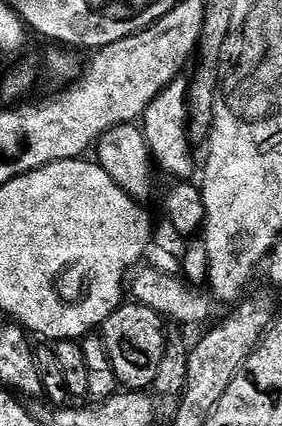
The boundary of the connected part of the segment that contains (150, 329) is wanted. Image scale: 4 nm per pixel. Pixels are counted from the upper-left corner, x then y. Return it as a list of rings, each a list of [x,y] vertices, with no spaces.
[[[124,303],[113,311],[110,319],[102,327],[106,355],[110,357],[110,367],[114,369],[117,382],[128,391],[144,391],[155,383],[155,375],[161,366],[165,337],[165,318],[150,307],[137,303]]]

